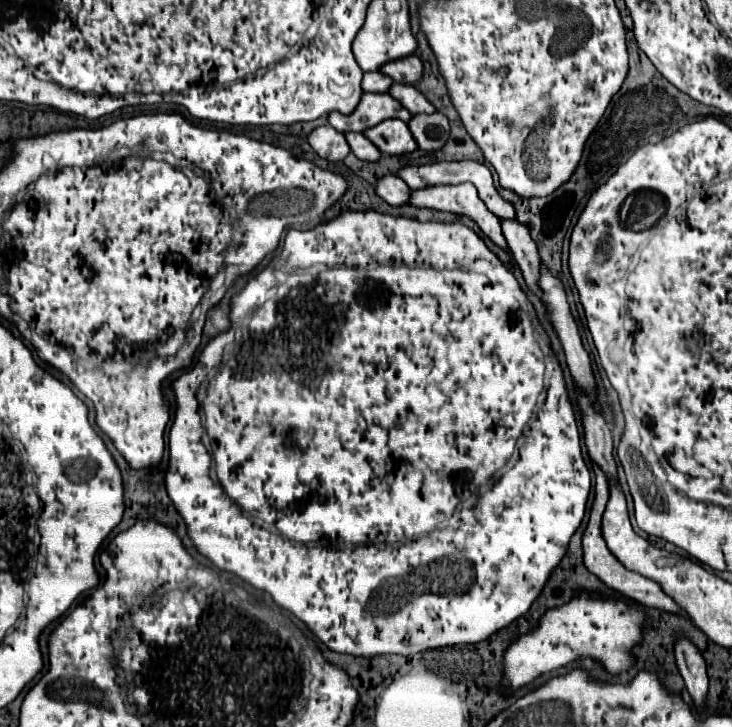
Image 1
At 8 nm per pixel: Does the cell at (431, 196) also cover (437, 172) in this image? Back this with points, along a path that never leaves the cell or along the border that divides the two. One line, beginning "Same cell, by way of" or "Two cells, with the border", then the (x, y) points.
Two cells, with the border (412, 191), (414, 189), (426, 188), (427, 186), (471, 182), (471, 184), (475, 185), (479, 198), (485, 203), (485, 206), (500, 219)

